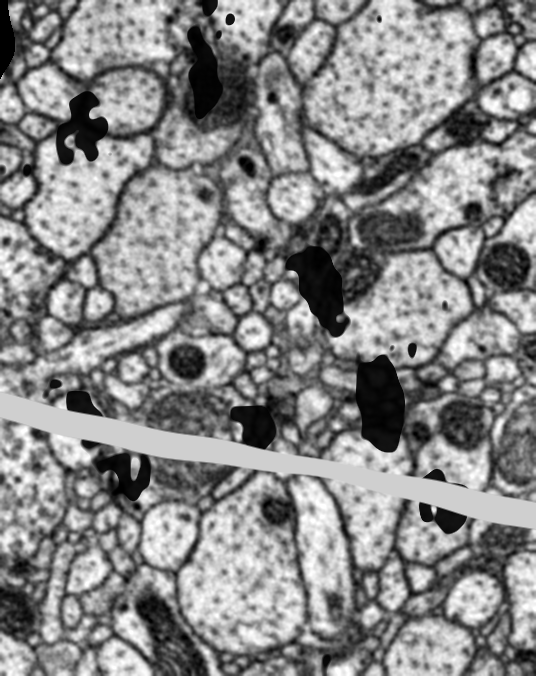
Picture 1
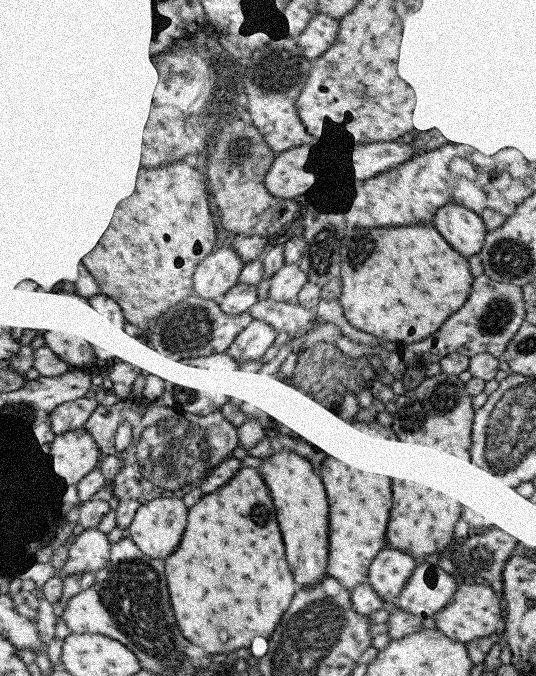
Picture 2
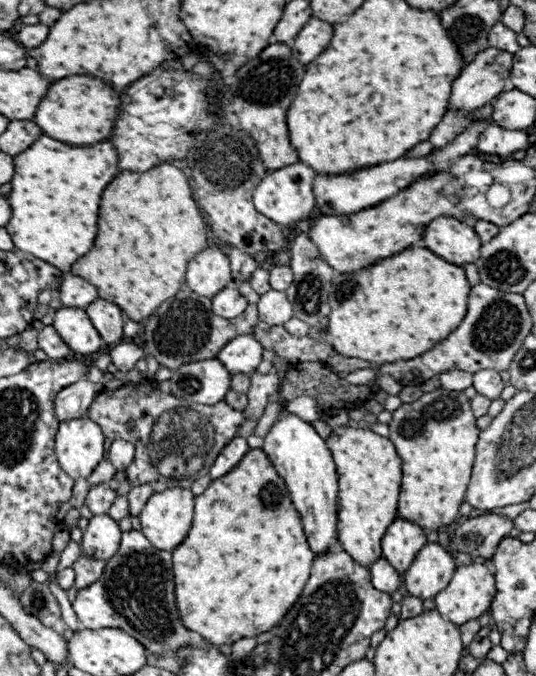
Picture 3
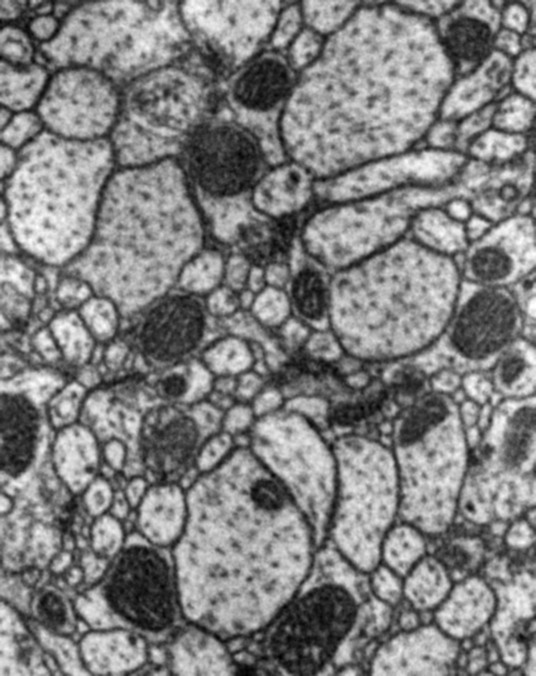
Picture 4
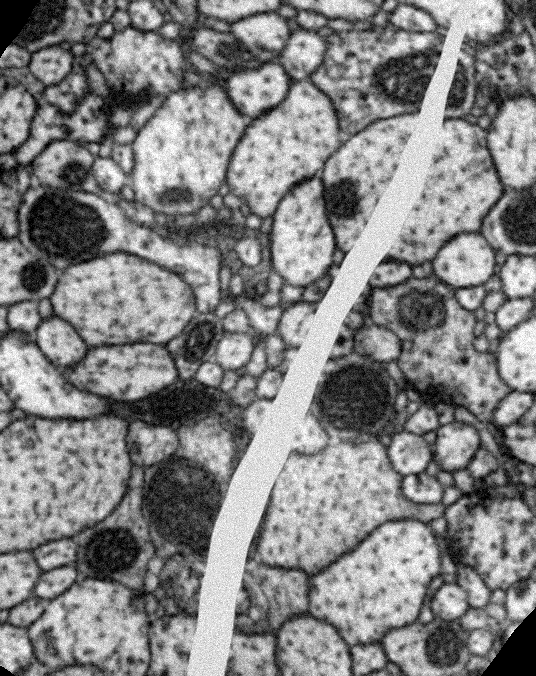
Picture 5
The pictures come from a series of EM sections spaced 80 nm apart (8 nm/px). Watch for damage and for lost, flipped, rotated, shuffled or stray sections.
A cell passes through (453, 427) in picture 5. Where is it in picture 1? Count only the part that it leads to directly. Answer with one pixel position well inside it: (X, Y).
(67, 302)

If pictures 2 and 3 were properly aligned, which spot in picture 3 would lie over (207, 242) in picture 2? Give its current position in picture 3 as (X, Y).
(198, 237)

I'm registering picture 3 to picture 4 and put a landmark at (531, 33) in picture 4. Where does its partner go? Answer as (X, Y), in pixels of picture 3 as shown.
(529, 31)

